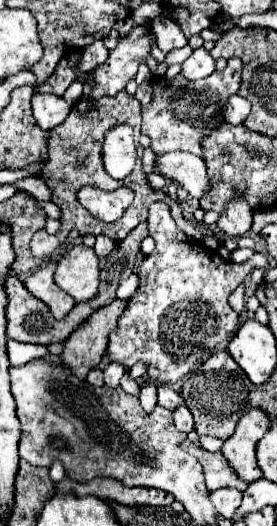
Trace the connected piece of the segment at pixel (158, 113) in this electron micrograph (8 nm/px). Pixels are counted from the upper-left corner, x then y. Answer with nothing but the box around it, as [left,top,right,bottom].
[142,57,242,157]

